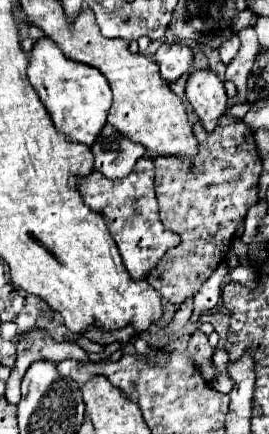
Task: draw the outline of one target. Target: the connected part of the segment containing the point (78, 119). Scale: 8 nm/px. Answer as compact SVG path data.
M42 36L36 40L30 54L28 80L38 92L42 104L46 106L56 130L60 130L68 142L92 146L102 126L106 124L106 116L112 104L112 90L102 72L88 64L80 64L66 58L54 40Z

